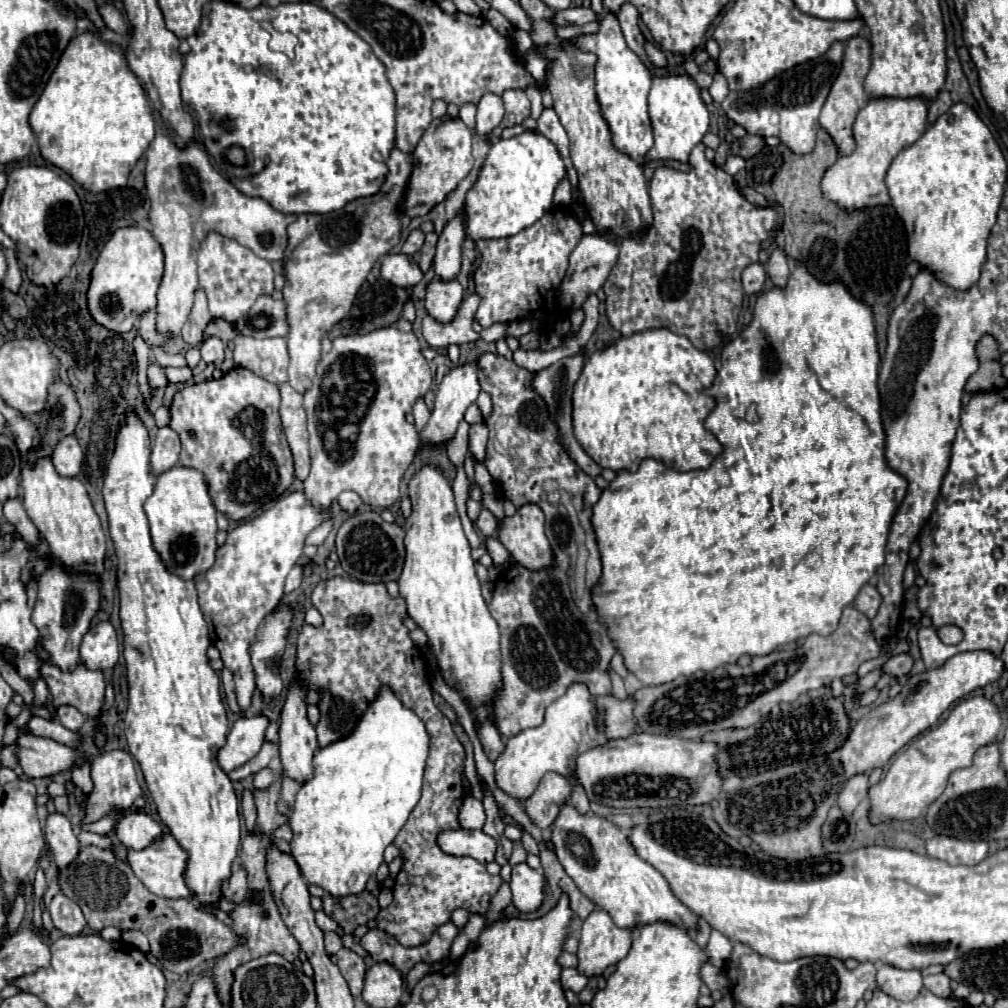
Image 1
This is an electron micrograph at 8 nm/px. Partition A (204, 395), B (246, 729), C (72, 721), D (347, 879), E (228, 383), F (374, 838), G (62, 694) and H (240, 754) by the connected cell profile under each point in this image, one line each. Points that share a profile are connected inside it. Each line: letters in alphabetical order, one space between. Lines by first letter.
A E
B H
C
D F
G

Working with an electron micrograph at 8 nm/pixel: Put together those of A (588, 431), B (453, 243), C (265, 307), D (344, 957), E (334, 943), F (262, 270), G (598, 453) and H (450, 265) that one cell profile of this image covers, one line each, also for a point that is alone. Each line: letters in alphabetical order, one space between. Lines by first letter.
A G
B H
C
D
E
F

